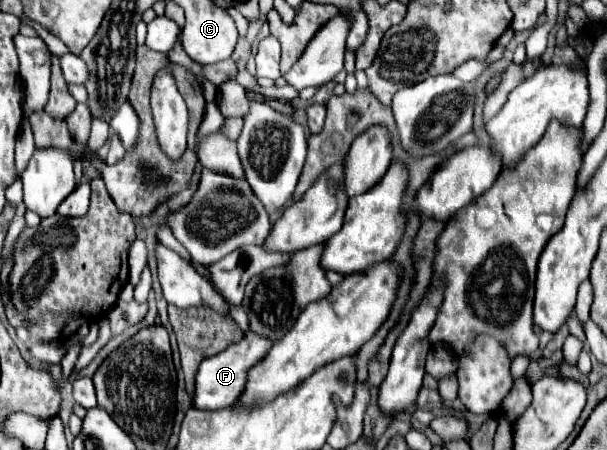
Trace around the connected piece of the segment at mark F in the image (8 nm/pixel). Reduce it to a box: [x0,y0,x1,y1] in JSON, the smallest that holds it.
[194,331,274,411]

